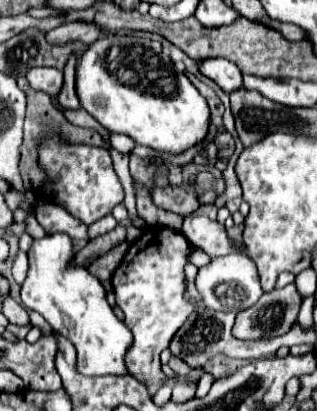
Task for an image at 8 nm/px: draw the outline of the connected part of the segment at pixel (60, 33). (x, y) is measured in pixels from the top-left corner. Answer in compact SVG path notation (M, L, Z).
M70 21L70 23L64 23L56 29L52 29L46 37L50 43L58 45L58 43L66 43L70 39L74 41L82 41L86 45L94 43L98 37L102 35L102 29L94 23L86 23L86 21Z

